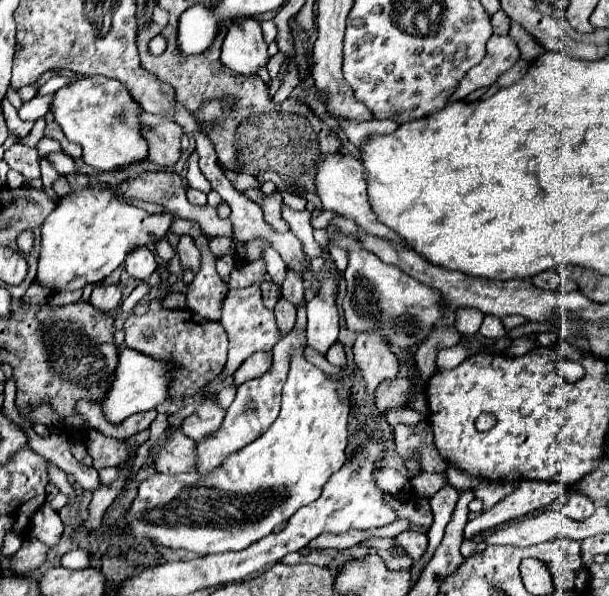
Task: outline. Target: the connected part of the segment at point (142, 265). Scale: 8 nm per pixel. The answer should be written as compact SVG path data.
M137 247L137 251L133 249L133 253L129 253L125 259L125 269L131 277L147 281L151 273L157 269L155 253L149 247Z

